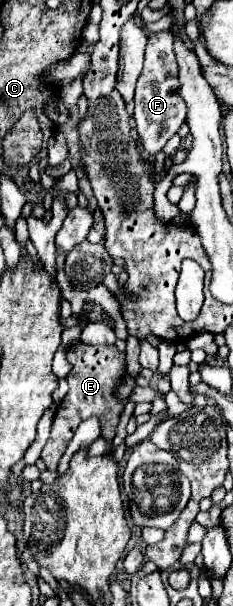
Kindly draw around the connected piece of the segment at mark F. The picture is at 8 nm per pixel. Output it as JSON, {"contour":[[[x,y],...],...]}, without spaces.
{"contour":[[[169,31],[153,33],[145,49],[143,71],[137,79],[135,113],[133,113],[137,121],[139,141],[149,155],[157,155],[185,121],[187,107],[177,91],[179,91],[179,81],[177,81],[177,61],[173,53],[173,35]]]}

